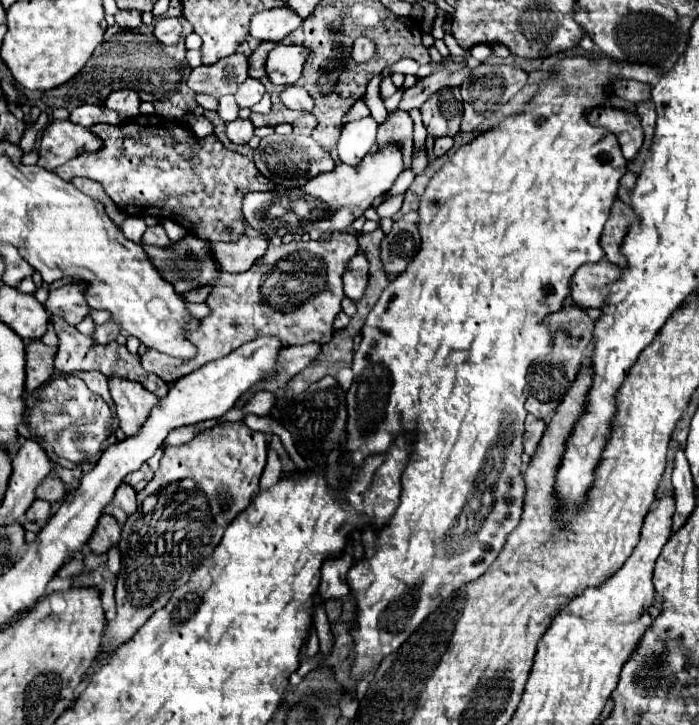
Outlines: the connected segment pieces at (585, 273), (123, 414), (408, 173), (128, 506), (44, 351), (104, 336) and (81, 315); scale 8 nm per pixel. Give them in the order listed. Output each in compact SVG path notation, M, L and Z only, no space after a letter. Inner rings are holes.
M607 259L599 263L587 263L575 273L575 281L571 283L571 297L581 307L603 307L607 303L607 285L621 277L617 265Z
M117 375L109 377L107 381L119 427L125 431L125 435L135 435L135 431L139 431L139 423L147 419L151 407L157 403L157 397L151 395L145 387L139 387L139 383L131 383Z
M411 168L403 171L399 175L399 177L395 181L395 183L392 185L391 189L389 189L384 194L385 201L387 201L388 199L390 199L391 197L395 196L397 194L404 193L409 188L409 186L412 184L414 179L415 179L415 174Z
M121 483L117 487L117 491L115 491L113 501L103 509L103 513L113 515L117 519L117 523L123 525L125 519L127 519L127 515L131 515L131 511L135 511L135 507L137 507L137 501L135 501L133 487L127 485L127 483Z
M43 341L29 343L25 347L25 391L31 393L49 381L55 373L53 359L57 347L47 347Z
M107 319L103 325L99 325L93 333L93 339L97 343L109 343L109 341L115 341L119 337L121 329L119 329L119 323L113 321L113 319Z
M71 283L71 285L63 285L61 289L53 289L49 293L49 299L45 303L45 309L53 315L63 317L67 323L77 325L81 323L89 313L91 307L87 305L83 293L85 293L85 283Z

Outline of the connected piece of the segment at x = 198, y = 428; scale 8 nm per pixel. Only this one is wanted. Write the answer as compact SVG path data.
M211 419L211 421L207 421L207 423L199 423L199 425L191 425L191 427L177 427L177 429L173 429L173 431L167 435L165 443L167 443L167 445L185 445L185 443L189 443L197 433L201 433L203 429L213 427L213 425L217 425L217 419Z

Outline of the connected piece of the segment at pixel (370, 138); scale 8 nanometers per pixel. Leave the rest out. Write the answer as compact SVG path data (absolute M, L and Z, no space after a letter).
M373 117L355 121L355 123L347 123L347 127L343 127L339 143L337 143L339 163L351 165L351 167L359 165L361 159L371 149L371 145L377 143L375 135L377 135L377 123L373 121Z

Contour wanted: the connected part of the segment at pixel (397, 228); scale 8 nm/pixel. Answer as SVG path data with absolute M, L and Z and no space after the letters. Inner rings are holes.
M411 211L393 223L391 233L381 241L381 261L387 275L399 275L407 269L411 259L417 255L421 237L419 237L419 215Z

